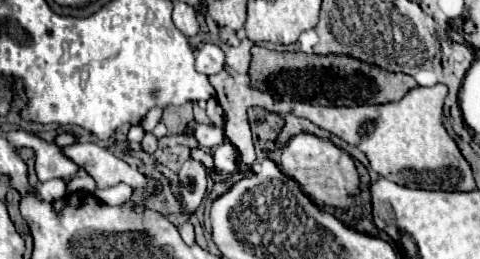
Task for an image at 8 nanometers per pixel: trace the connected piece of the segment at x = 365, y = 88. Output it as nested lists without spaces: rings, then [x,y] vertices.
[[[261,46],[251,48],[251,84],[263,92],[279,94],[285,100],[309,102],[319,106],[361,106],[387,104],[401,100],[417,82],[407,74],[391,74],[377,66],[367,66],[355,58],[315,56],[303,52],[273,52]]]

